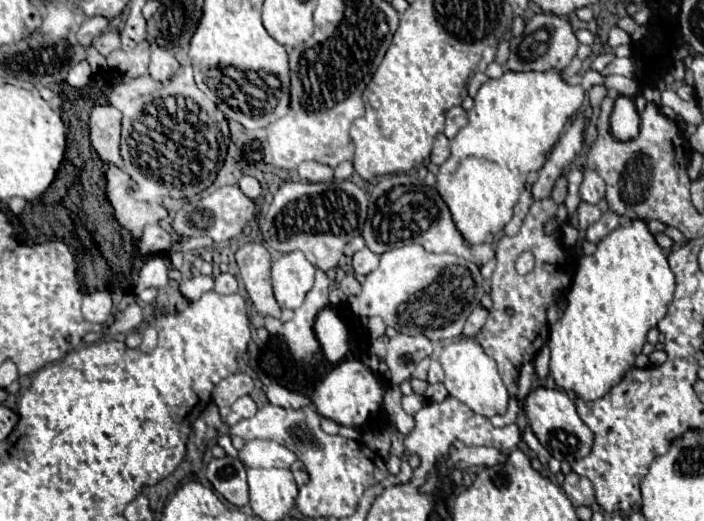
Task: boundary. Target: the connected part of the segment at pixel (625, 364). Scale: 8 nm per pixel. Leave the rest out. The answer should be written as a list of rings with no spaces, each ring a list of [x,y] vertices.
[[[636,219],[628,227],[614,229],[604,241],[598,243],[594,255],[582,257],[568,291],[568,307],[562,317],[550,329],[550,375],[564,391],[574,391],[584,401],[604,397],[614,385],[618,385],[634,367],[636,355],[642,353],[646,335],[666,315],[668,303],[674,295],[674,273],[668,267],[666,255],[654,241],[646,223]]]

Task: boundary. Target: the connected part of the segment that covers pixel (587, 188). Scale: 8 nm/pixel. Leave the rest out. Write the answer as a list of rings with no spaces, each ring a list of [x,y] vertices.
[[[586,171],[584,173],[584,183],[580,187],[580,199],[592,205],[598,205],[606,195],[606,183],[596,171]]]

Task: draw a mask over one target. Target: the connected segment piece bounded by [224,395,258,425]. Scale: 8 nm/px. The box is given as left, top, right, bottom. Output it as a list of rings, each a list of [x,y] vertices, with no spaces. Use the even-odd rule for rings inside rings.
[[[246,395],[246,397],[240,397],[240,399],[230,407],[230,413],[224,417],[224,421],[226,421],[228,425],[234,425],[234,423],[238,423],[238,421],[242,421],[242,419],[252,417],[256,411],[258,411],[258,409],[256,409],[256,403],[252,401],[250,395]]]

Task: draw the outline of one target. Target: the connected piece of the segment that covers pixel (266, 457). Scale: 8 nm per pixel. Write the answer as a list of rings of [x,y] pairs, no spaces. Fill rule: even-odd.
[[[254,439],[240,449],[238,459],[244,461],[246,467],[284,467],[290,469],[292,463],[298,459],[294,451],[288,447],[276,443],[276,441],[266,441],[266,439]]]

